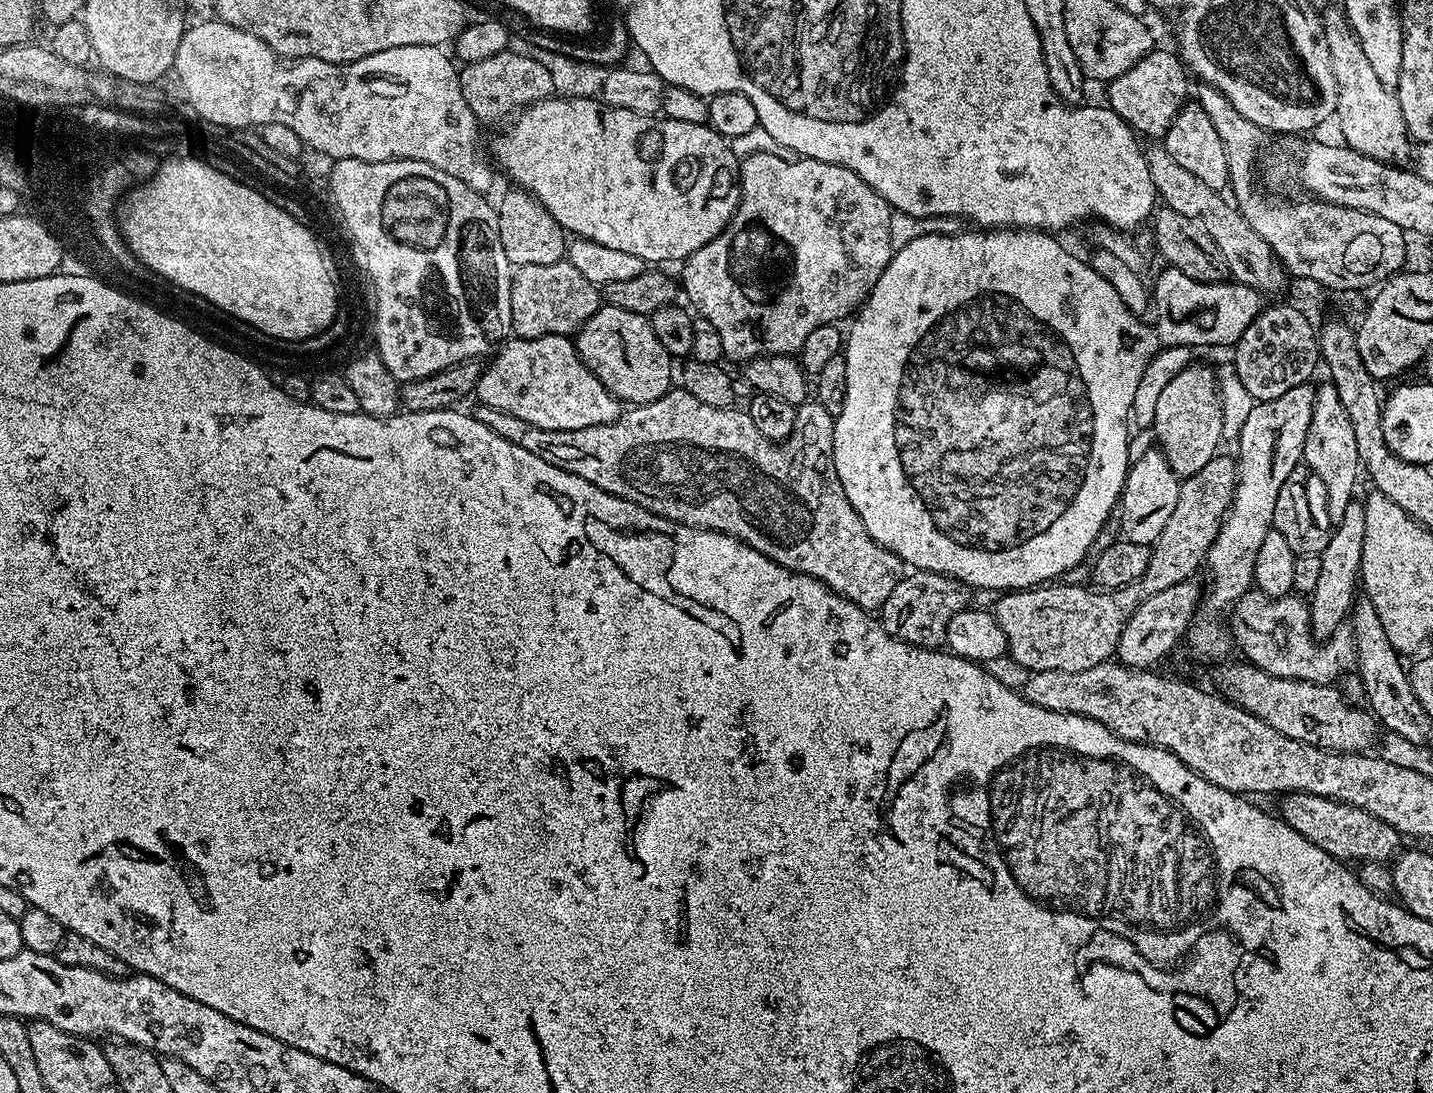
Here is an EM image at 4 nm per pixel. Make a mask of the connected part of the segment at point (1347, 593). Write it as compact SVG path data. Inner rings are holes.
M1354 498L1350 506L1342 513L1342 518L1335 521L1332 537L1326 546L1326 550L1320 552L1319 558L1322 562L1322 574L1318 577L1318 586L1310 593L1310 626L1312 634L1317 640L1327 640L1339 629L1349 615L1350 609L1358 596L1358 577L1362 566L1362 542L1366 538L1366 510L1359 499Z

